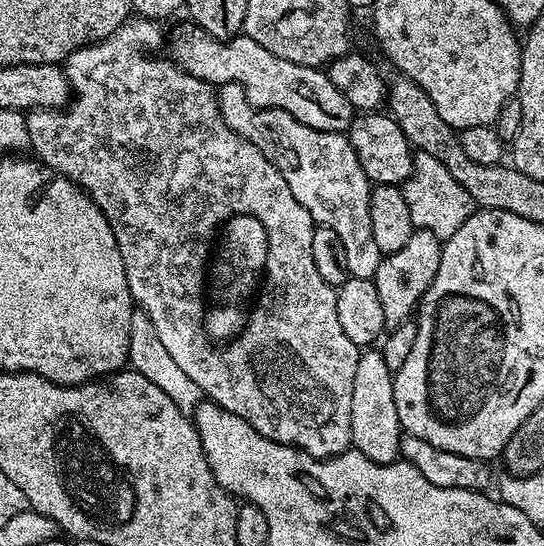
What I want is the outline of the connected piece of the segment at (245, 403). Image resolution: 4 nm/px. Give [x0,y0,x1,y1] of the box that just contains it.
[26,16,360,458]

